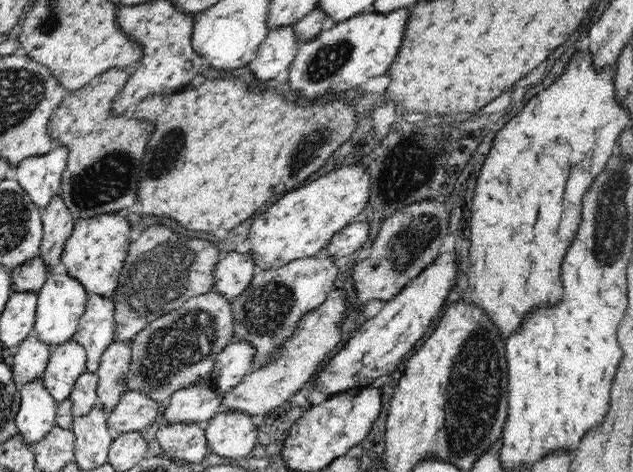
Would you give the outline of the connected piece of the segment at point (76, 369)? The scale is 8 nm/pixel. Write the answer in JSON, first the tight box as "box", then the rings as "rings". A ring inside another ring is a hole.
{"box":[43,339,87,402],"rings":[[[74,339],[53,346],[46,371],[43,373],[45,386],[50,389],[56,402],[70,397],[78,378],[87,371],[87,349]]]}

